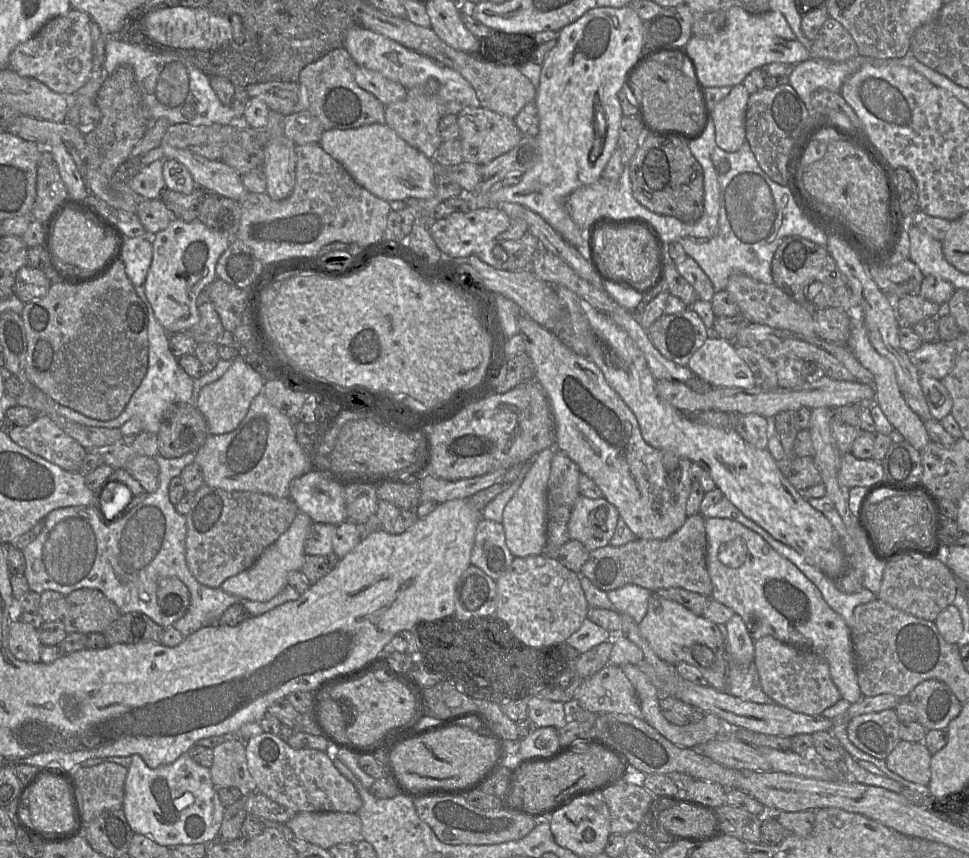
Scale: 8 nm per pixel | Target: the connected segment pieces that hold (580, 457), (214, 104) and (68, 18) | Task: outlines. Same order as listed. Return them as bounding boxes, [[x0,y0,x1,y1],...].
[[518,313,693,539],[104,35,235,125],[9,8,93,97]]

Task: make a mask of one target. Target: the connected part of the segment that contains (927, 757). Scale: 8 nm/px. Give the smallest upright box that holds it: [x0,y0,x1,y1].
[884,740,931,786]

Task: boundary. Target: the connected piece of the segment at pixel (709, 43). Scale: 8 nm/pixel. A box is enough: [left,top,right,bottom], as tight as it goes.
[682,6,811,89]

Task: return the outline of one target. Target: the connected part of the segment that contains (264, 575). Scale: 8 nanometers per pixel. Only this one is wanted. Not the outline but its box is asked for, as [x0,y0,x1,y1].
[220,511,313,602]

